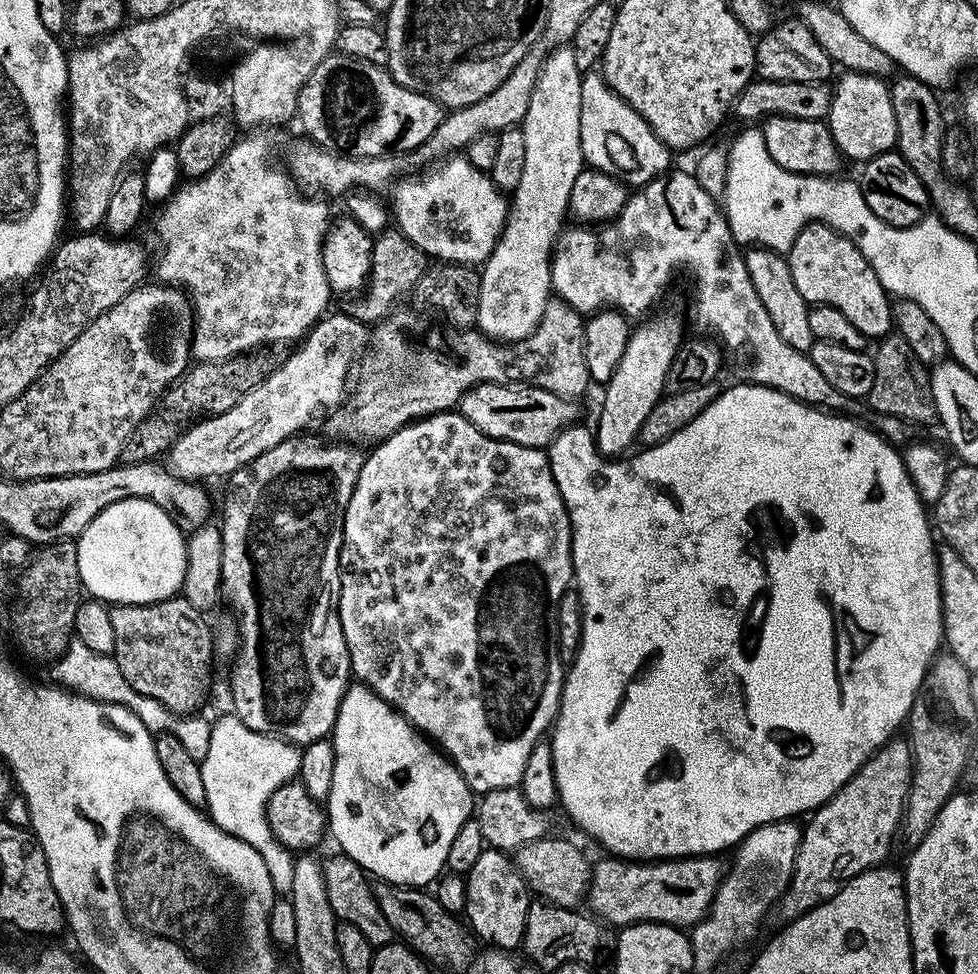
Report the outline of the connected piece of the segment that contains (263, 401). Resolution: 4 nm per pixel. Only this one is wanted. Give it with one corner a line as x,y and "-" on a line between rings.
325,315
313,324
299,341
300,348
286,357
276,369
273,367
234,407
193,423
196,425
189,432
188,429
181,431
166,456
171,471
193,482
204,478
200,476
227,477
283,440
291,440
303,433
303,428
323,408
335,409
345,399
349,387
348,371
356,355
358,360
367,349
370,332
362,321
352,316
332,315

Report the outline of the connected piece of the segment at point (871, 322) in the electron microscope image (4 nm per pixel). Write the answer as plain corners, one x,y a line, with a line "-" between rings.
813,222
794,238
794,246
787,252
786,259
790,274
794,274
794,286
798,286
809,305
829,304
842,310
842,314
869,338
887,337
887,332
893,331
894,304
889,293
884,291
882,282
878,282
878,274
874,274
870,262
866,262
859,248
845,236
827,224

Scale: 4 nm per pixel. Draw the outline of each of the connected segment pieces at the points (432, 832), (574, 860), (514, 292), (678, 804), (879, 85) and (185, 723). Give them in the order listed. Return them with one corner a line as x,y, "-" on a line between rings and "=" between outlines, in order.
359,682
353,683
346,690
340,703
336,724
330,733
330,739
334,746
336,761
334,762
333,786
326,801
326,828
330,836
336,839
336,844
340,847
337,849
364,869
369,877
377,881
386,884
403,884
405,888
424,888
431,885
445,871
446,854
450,854
450,842
454,842
454,834
458,834
462,822
466,822
474,812
474,793
462,778
460,771
456,769
456,765
423,732
417,732
406,717
400,715
385,700
378,698
378,694
374,694
366,685
=
555,834
516,849
514,863
529,889
535,895
537,892
541,901
557,904
559,908
575,909
579,905
576,903
587,897
592,886
592,864
584,857
583,850
568,840
559,840
=
557,46
549,51
538,74
534,94
530,94
530,106
524,115
526,138
526,166
522,170
522,182
511,193
508,219
500,232
494,250
482,265
480,293
476,303
476,324
479,331
497,342
525,340
540,324
552,291
552,254
557,239
569,215
570,190
584,169
584,155
580,145
580,111
582,110
582,72
575,65
571,47
=
736,382
733,388
725,387
719,396
694,418
678,434
670,434
661,444
641,447
637,456
627,458
609,458
596,449
596,442
591,431
581,426
563,428
552,439
546,451
548,465
554,474
554,482
564,499
568,517
572,523
572,574
574,590
580,595
580,604
584,607
582,618
582,642
576,655
576,661
567,669
564,678
564,689
560,695
560,710
556,713
554,727
550,732
550,743
554,754
554,774
556,775
556,795
559,807
568,811
568,816
588,836
593,836
600,844
609,848
611,855
637,862
655,862
657,860
679,860
685,856
710,856
721,854
729,848
735,849
744,837
775,820
791,820
811,814
821,808
839,788
846,786
855,772
869,758
897,735
905,727
906,721
924,685
924,675
932,661
936,659
944,640
944,607
940,605
940,571
936,554
937,541
934,539
934,528
926,505
918,498
910,474
906,474
903,455
897,445
889,444
875,428
867,423
859,424
859,419
847,414
837,414
831,410
803,404
784,392
767,388
761,384
=
846,70
840,75
833,85
831,109
826,117
836,148
845,159
856,159
857,162
891,151
897,142
897,115
889,85
881,77
861,72
=
71,637
64,651
53,661
52,674
59,685
94,700
100,700
108,704
126,706
144,726
148,732
157,736
164,732
174,734
191,756
203,758
210,748
210,734
212,724
210,720
200,717
200,714
180,714
171,712
168,707
162,706
162,702
149,698
135,691
130,682
122,675
113,655
97,654
93,649
82,643
81,639

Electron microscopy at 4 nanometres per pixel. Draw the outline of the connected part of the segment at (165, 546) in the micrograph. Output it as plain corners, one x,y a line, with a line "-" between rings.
123,500
122,502
114,502
114,506
106,506
106,510
99,512
90,522
90,526
86,526
86,530
75,541
78,574
80,575
83,591
89,597
105,601
112,606
118,604
153,604
159,600
168,600
177,595
184,587
184,575
188,565
188,542
185,533
180,533
179,526
172,521
172,518
174,518
172,512
162,510
162,506
158,506
152,500

